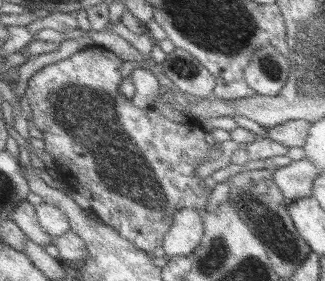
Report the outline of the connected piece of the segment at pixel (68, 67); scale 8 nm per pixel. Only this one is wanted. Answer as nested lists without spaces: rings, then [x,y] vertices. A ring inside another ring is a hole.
[[[93,44],[91,47],[87,47],[80,52],[77,52],[75,55],[70,55],[69,58],[67,58],[66,60],[59,60],[59,62],[55,62],[55,64],[49,64],[46,68],[41,68],[39,72],[37,72],[34,76],[31,76],[31,79],[29,80],[29,88],[25,90],[24,95],[29,101],[29,105],[31,105],[31,112],[33,113],[33,124],[31,124],[31,126],[39,129],[43,133],[43,140],[45,143],[44,150],[50,153],[51,156],[53,156],[53,161],[56,162],[56,166],[58,166],[59,169],[58,174],[65,178],[66,181],[70,182],[73,190],[75,190],[79,194],[87,196],[87,198],[89,199],[90,208],[92,208],[93,210],[93,214],[99,220],[101,220],[103,224],[117,230],[117,232],[121,235],[121,238],[125,238],[125,240],[128,240],[131,244],[133,244],[133,246],[139,248],[139,250],[144,250],[145,252],[152,254],[152,251],[155,250],[157,246],[163,244],[163,237],[165,236],[165,233],[167,233],[167,231],[170,229],[170,226],[173,222],[173,216],[175,216],[176,212],[179,212],[185,208],[189,208],[189,210],[204,210],[206,208],[208,203],[208,197],[211,194],[211,190],[205,185],[204,180],[199,178],[199,176],[197,175],[197,166],[206,162],[209,159],[210,151],[212,149],[215,149],[216,145],[213,145],[212,148],[207,145],[207,142],[205,141],[205,131],[196,121],[190,121],[185,124],[183,124],[182,122],[172,122],[171,120],[163,117],[161,114],[155,112],[153,108],[140,110],[139,108],[133,106],[133,104],[130,102],[130,99],[124,98],[123,94],[119,92],[120,88],[123,87],[123,80],[119,70],[122,63],[123,61],[116,57],[115,54],[111,51],[108,51],[98,45]]]

